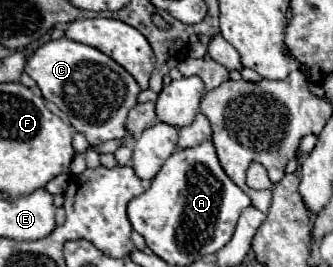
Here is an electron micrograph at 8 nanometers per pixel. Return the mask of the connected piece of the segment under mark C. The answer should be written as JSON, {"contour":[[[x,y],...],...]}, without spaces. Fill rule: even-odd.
{"contour":[[[60,38],[40,46],[28,58],[24,72],[38,84],[44,100],[52,102],[62,116],[86,136],[90,146],[130,136],[126,130],[126,116],[136,104],[140,86],[110,56],[92,46]]]}

